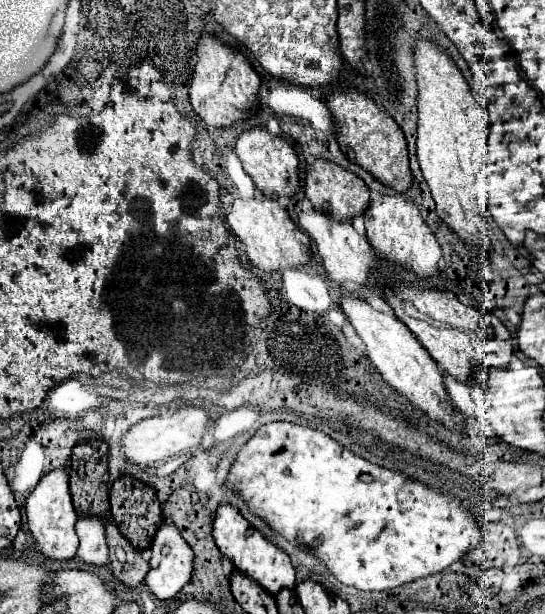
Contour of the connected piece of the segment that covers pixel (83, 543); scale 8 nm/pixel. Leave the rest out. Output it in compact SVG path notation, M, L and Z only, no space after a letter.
M78 517L76 533L80 537L76 557L88 565L106 565L108 563L108 545L104 537L106 523L96 517Z

